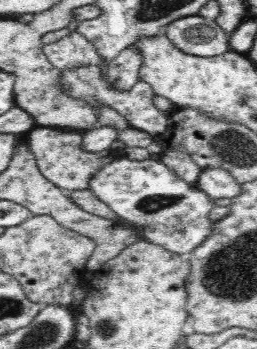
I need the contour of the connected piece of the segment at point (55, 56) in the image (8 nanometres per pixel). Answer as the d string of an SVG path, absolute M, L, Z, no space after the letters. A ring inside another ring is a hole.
M73 31L70 36L64 37L55 43L44 45L43 53L47 56L47 59L57 68L57 69L67 69L67 67L72 67L73 65L98 65L99 54L95 49L95 46L81 34Z

